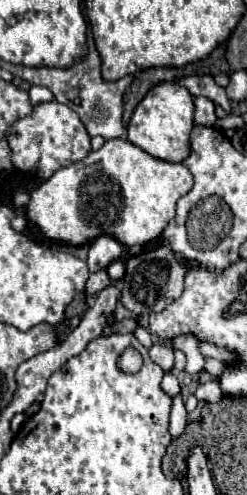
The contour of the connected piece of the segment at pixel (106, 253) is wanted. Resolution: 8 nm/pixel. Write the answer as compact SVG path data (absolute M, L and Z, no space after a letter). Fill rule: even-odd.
M112 236L96 238L90 244L90 252L88 252L88 268L90 268L90 272L106 270L112 260L120 258L120 254L122 254L122 244L118 244L118 240L114 240Z

